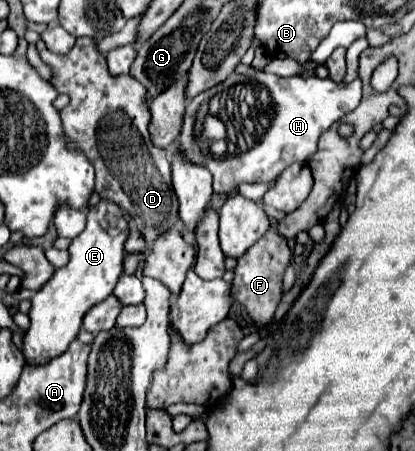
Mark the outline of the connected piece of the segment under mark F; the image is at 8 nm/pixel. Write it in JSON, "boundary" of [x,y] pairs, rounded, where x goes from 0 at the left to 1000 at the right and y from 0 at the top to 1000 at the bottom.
{"boundary":[[[646,512],[573,574],[573,588],[564,596],[564,623],[559,623],[564,632],[559,663],[593,681],[598,698],[612,707],[622,725],[641,725],[655,712],[665,676],[680,659],[680,610],[684,596],[699,588],[699,579],[704,579],[704,557],[689,530],[665,512]]]}

